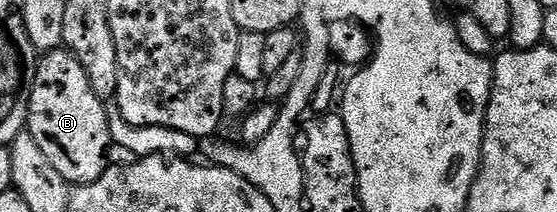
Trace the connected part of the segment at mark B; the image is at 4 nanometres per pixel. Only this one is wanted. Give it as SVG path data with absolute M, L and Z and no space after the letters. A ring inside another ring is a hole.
M63 47L39 58L30 91L26 131L34 135L34 143L42 147L54 171L73 186L97 181L109 168L107 151L113 141L104 101L94 95L90 79L86 79L86 71L82 71L82 63Z

